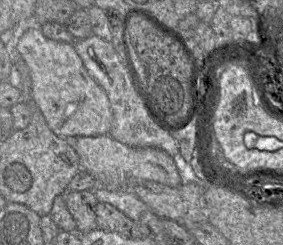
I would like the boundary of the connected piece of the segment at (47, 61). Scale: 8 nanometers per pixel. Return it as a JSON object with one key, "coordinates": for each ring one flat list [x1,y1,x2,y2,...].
{"coordinates":[[36,24,22,30,17,50,28,66,33,99,51,131,73,146,73,139,108,135,112,111,105,90,90,76,73,44,46,38]]}

